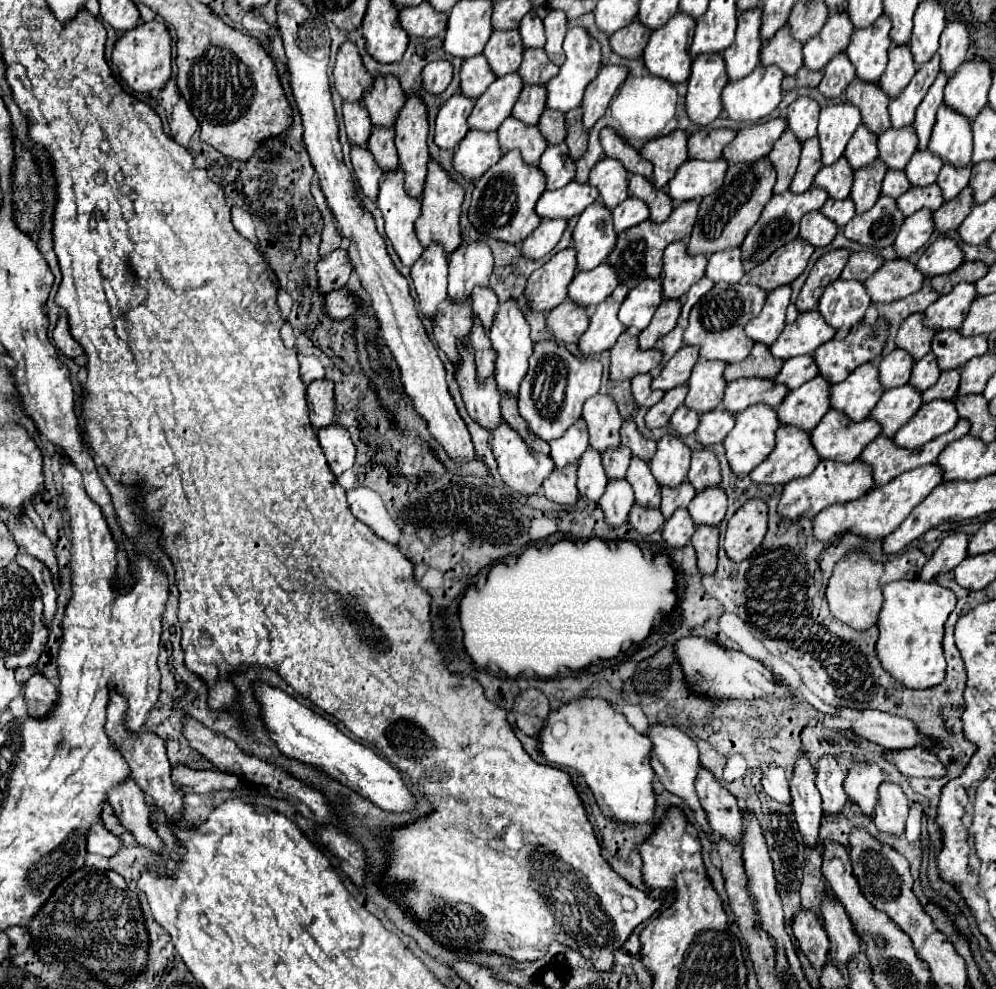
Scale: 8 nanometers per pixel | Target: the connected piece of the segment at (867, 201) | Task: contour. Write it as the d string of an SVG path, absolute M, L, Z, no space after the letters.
M879 157L873 163L869 163L869 167L861 167L861 171L855 171L855 183L849 197L855 201L857 213L867 211L875 205L875 201L881 195L881 181L885 173L887 167L885 163L881 163Z

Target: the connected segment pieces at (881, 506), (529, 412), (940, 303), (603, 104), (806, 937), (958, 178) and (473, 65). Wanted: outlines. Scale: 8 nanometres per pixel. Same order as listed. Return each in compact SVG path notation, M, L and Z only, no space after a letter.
M929 463L925 467L907 471L905 475L899 475L897 479L893 479L893 483L887 483L885 487L873 487L869 493L865 493L857 501L827 507L813 519L813 533L819 541L827 541L833 535L841 535L847 531L863 535L871 541L883 539L893 529L897 529L905 521L905 517L911 513L911 509L917 503L921 503L941 481L943 481L943 471L937 463Z
M545 339L533 345L529 357L529 371L519 387L519 411L529 423L529 429L543 441L561 437L579 417L585 399L599 393L603 365L593 357L575 357L565 345L555 339Z
M959 283L951 293L941 295L933 305L925 309L925 325L935 331L961 329L961 323L977 297L975 283Z
M603 65L597 79L589 83L583 97L583 125L585 129L591 129L599 117L605 115L609 101L613 99L615 91L621 87L621 83L627 79L629 69L621 65Z
M799 907L793 919L793 935L801 945L801 951L809 957L815 969L821 969L827 963L829 937L823 927L823 921L817 913Z
M945 163L941 167L937 183L939 183L941 191L943 191L943 199L945 201L953 199L969 183L971 167L973 167L973 163L969 163L969 167L953 167L951 163Z
M475 55L463 61L461 93L465 93L467 97L479 97L493 81L495 81L495 75L489 67L489 61L483 55Z

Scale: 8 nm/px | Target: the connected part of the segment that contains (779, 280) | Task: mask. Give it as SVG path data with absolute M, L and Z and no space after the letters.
M799 237L785 247L779 247L767 261L749 271L747 281L763 287L765 291L773 291L781 285L789 285L795 277L803 273L807 261L813 253L813 245L801 241Z

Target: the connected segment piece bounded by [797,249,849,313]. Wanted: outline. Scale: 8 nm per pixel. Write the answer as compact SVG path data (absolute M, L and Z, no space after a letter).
M833 249L833 251L827 251L825 255L821 255L815 261L815 265L813 265L813 269L811 269L799 297L797 297L799 313L811 311L811 309L817 307L819 297L823 295L825 287L841 275L847 259L849 259L847 249Z

